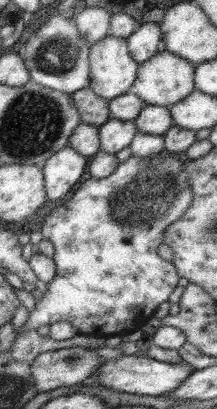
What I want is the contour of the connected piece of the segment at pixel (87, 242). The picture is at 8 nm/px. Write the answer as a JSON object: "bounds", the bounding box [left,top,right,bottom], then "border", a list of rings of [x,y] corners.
{"bounds":[16,152,192,340],"border":[[[170,152],[153,157],[131,155],[112,174],[102,178],[90,177],[82,182],[70,200],[61,201],[60,206],[45,218],[41,233],[44,239],[54,243],[56,276],[47,284],[43,297],[35,302],[16,338],[45,324],[64,321],[72,323],[79,335],[116,340],[124,333],[141,330],[155,316],[156,308],[168,301],[181,276],[172,261],[158,255],[158,246],[164,243],[164,231],[182,218],[192,205],[192,188],[188,186],[186,163],[172,156],[174,154]]]}

